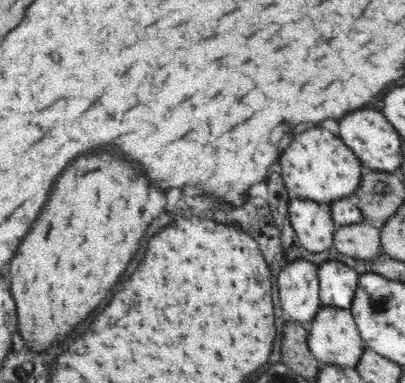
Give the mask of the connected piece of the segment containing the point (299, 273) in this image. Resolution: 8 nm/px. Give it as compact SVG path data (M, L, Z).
M292 260L278 276L282 316L307 325L322 307L318 294L318 266L307 260Z

